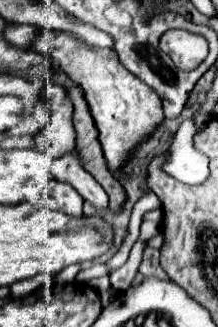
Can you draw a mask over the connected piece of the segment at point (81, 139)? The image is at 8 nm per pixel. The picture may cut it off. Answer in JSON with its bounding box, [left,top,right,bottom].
[55,73,125,211]

